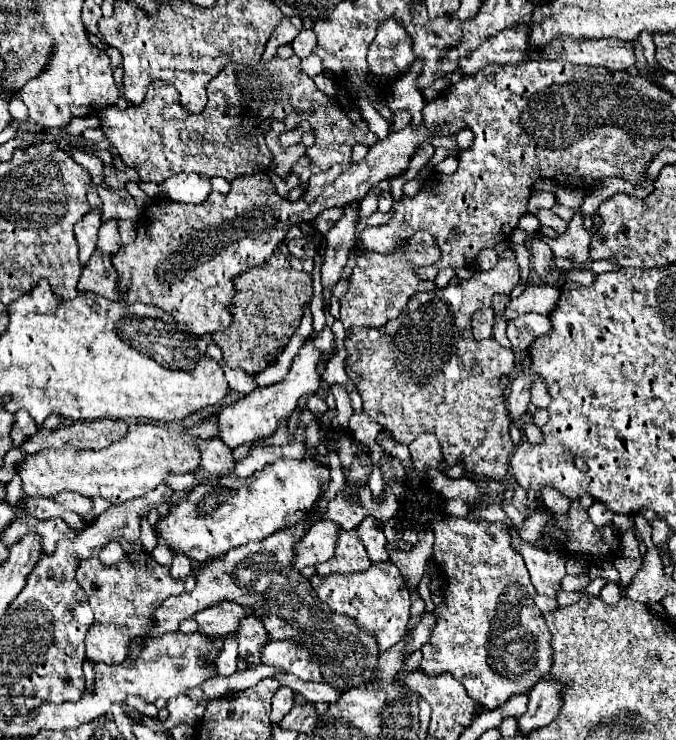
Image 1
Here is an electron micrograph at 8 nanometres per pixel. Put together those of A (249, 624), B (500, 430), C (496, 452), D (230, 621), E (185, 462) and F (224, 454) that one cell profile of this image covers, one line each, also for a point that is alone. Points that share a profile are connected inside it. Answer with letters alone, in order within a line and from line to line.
A
B C
D
E
F

